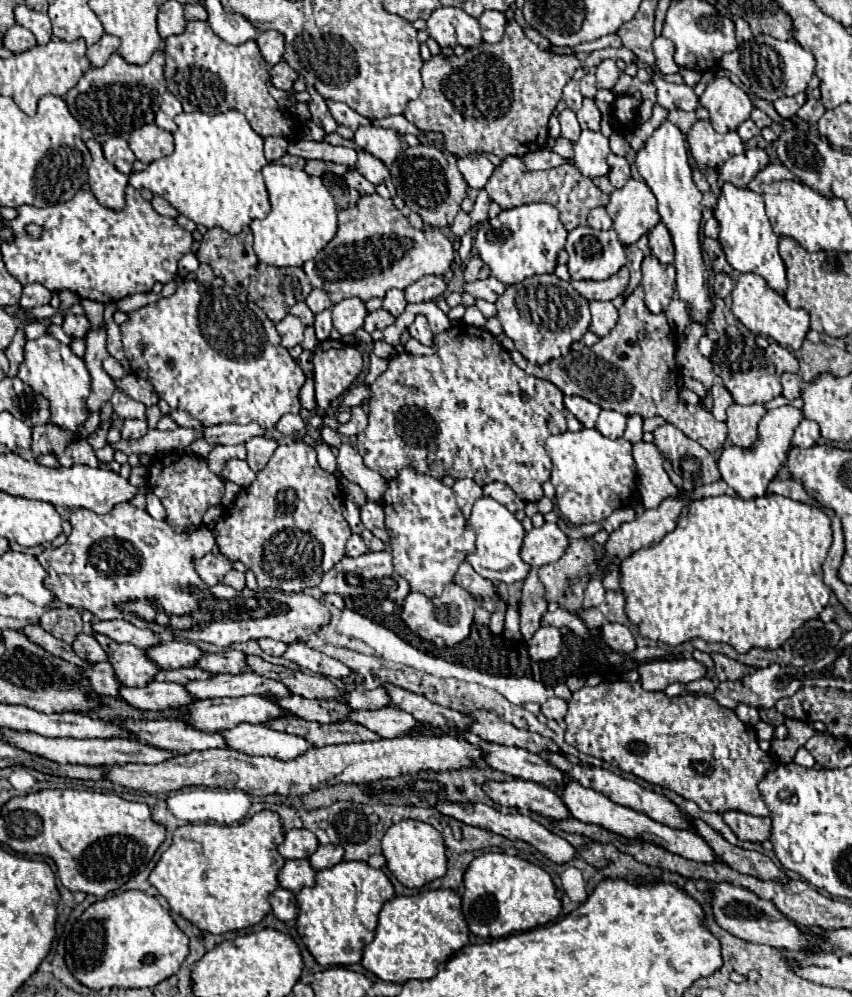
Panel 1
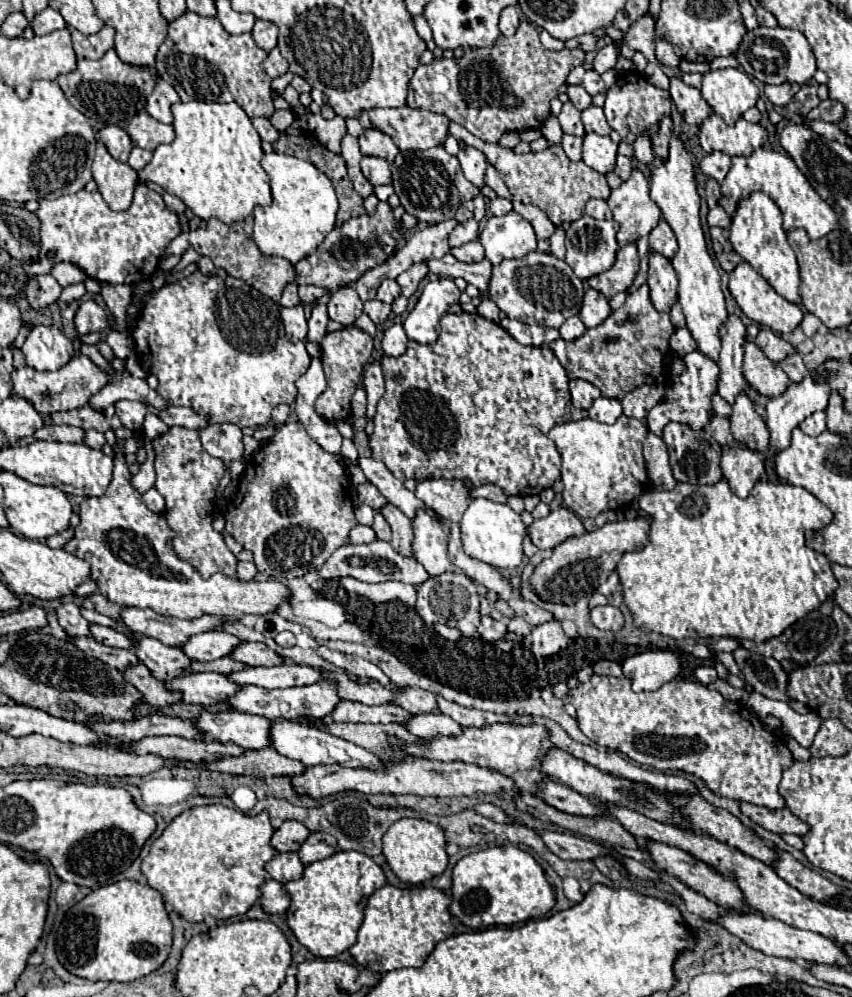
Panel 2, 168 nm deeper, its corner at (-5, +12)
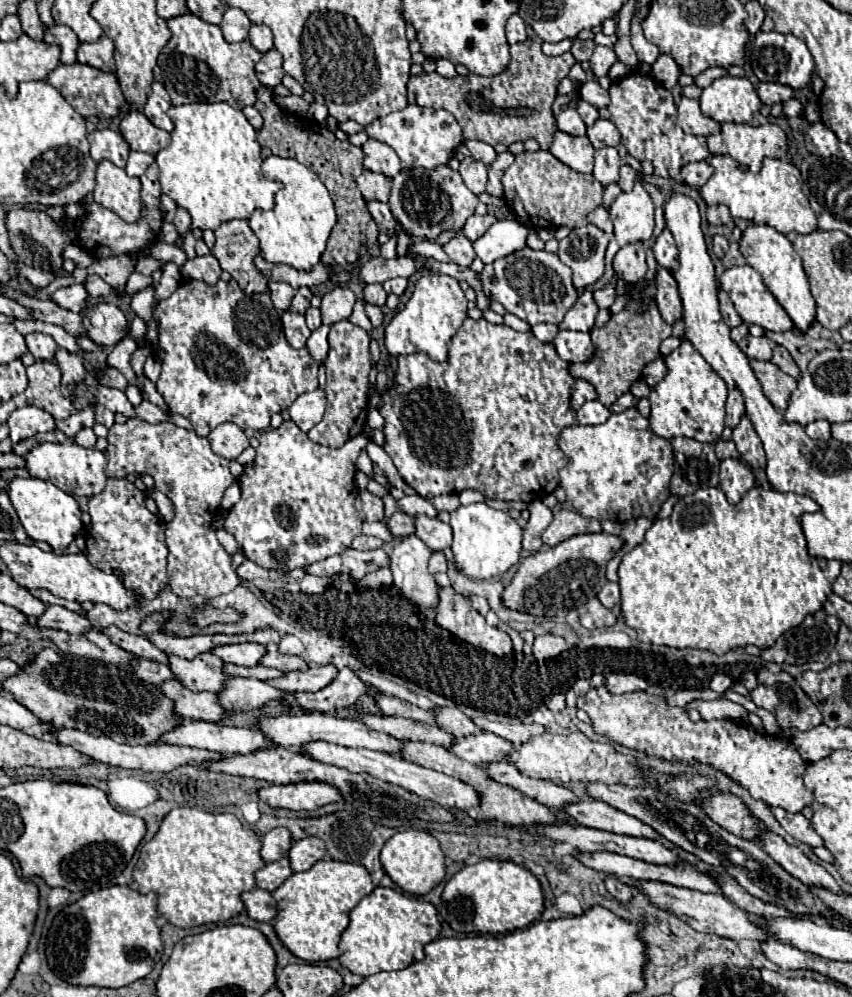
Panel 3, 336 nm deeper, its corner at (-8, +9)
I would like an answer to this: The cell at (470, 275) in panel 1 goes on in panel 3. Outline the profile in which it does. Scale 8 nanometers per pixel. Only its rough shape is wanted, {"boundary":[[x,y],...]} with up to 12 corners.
{"boundary":[[457,233],[443,251],[453,263],[469,267],[475,259],[473,245]]}

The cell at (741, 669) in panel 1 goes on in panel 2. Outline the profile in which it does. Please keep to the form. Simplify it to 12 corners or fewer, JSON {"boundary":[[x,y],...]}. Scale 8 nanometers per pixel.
{"boundary":[[736,648],[746,682],[766,698],[784,700],[800,714],[806,704],[784,696],[788,676],[774,658]]}

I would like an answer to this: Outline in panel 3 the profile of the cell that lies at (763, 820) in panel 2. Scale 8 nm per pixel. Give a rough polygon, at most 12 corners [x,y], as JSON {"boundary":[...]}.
{"boundary":[[775,807],[787,833],[811,847],[823,845],[813,823],[801,813]]}

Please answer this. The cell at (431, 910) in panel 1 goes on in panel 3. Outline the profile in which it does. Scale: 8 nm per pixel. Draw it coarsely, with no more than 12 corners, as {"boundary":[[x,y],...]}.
{"boundary":[[375,887],[349,913],[339,963],[367,977],[423,959],[431,903]]}

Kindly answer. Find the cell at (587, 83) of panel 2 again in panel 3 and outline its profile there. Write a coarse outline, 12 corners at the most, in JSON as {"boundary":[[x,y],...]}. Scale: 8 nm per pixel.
{"boundary":[[597,83],[581,85],[579,97],[593,107],[609,105],[609,93]]}

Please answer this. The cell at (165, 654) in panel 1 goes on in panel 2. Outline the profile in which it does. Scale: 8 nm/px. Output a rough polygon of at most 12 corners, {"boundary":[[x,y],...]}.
{"boundary":[[210,630],[190,636],[180,650],[190,660],[228,656],[240,640]]}

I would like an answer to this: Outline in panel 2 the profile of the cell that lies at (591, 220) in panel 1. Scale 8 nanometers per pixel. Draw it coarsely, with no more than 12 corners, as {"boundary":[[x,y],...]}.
{"boundary":[[590,200],[586,214],[598,220],[610,220],[606,200]]}

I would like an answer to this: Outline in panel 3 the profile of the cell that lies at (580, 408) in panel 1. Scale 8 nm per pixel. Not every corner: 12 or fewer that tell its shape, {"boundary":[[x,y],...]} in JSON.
{"boundary":[[585,379],[575,381],[571,407],[597,399],[595,387]]}

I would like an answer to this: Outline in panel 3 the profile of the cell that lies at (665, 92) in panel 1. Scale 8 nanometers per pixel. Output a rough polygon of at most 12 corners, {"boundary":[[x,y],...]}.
{"boundary":[[681,97],[677,123],[691,135],[717,135],[721,125],[705,117],[699,101]]}

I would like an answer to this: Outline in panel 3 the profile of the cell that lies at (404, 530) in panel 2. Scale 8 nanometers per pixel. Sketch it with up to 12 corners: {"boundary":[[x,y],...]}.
{"boundary":[[417,535],[393,545],[395,587],[435,609],[439,585],[427,571],[429,547]]}

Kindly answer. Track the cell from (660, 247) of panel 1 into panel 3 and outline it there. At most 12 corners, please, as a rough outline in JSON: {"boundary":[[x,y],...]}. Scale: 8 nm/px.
{"boundary":[[667,227],[655,239],[653,253],[661,267],[677,271],[677,245]]}

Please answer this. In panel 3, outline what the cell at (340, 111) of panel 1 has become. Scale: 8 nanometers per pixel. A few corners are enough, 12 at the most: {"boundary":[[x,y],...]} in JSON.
{"boundary":[[419,105],[365,131],[403,169],[437,169],[463,143],[449,111]]}

